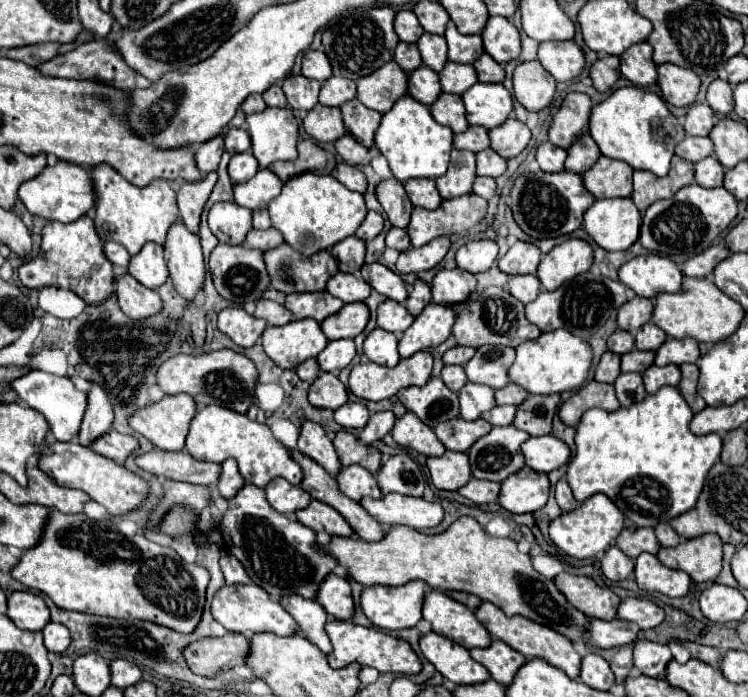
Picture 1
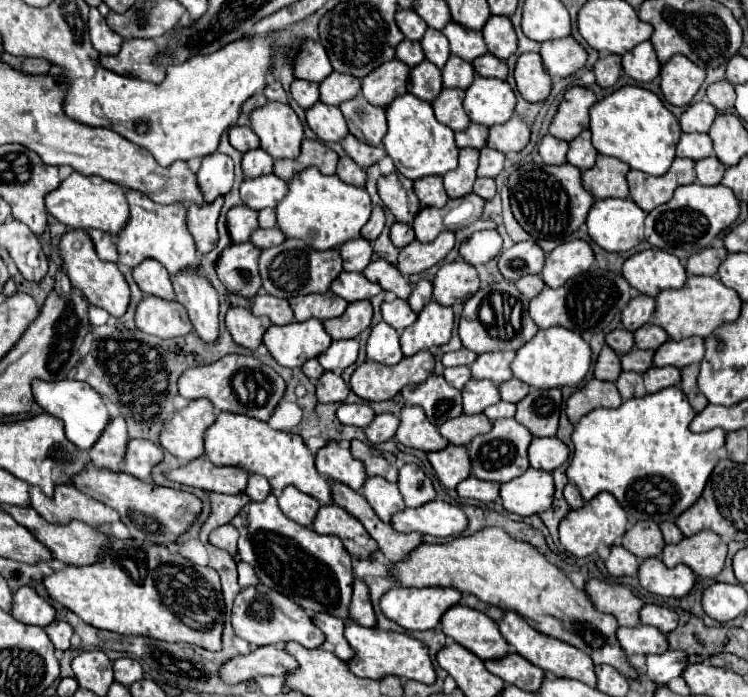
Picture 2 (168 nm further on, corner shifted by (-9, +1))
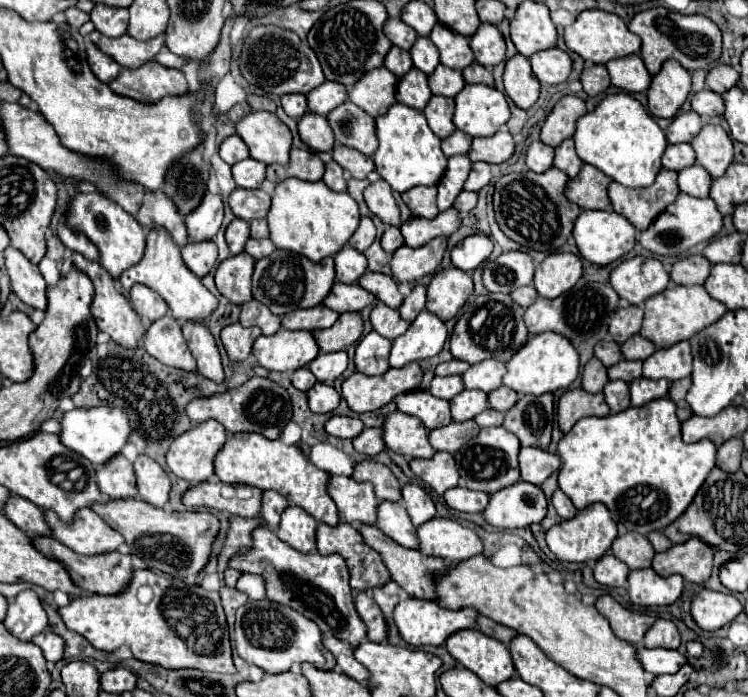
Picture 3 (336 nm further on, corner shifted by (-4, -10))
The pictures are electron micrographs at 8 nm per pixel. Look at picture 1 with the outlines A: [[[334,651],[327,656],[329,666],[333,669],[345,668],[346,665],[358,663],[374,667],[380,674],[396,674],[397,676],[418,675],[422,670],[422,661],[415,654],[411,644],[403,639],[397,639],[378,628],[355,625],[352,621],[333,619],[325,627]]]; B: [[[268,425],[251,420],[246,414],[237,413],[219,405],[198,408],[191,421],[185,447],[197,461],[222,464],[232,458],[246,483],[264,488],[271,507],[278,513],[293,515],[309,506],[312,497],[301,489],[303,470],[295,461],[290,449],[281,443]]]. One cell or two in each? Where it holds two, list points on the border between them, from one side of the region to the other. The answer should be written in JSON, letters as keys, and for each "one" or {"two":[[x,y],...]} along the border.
{"A":"one","B":{"two":[[299,486],[292,484],[285,478],[276,477],[263,487]]}}

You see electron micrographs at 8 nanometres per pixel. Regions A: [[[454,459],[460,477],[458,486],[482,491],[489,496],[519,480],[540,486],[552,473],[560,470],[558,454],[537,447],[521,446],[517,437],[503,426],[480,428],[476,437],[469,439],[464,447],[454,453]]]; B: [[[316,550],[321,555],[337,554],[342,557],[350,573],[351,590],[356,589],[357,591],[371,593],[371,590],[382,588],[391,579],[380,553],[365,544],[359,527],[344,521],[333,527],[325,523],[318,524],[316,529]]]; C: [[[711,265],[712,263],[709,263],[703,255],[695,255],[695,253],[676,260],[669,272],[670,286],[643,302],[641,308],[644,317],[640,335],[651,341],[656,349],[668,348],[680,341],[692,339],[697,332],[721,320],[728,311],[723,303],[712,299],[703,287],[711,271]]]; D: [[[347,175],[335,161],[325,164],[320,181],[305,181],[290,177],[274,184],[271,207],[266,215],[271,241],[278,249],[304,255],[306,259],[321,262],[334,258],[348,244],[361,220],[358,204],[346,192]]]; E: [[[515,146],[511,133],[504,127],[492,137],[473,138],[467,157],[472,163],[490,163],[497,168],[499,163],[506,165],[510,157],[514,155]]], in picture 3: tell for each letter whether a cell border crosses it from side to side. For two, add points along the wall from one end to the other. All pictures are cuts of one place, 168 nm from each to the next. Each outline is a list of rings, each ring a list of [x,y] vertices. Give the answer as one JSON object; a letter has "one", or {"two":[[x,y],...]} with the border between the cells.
{"A":{"two":[[521,446],[517,455],[520,479]]},"B":"one","C":{"two":[[671,283],[687,285],[702,285]]},"D":{"two":[[322,179],[331,189],[345,191]]},"E":"one"}

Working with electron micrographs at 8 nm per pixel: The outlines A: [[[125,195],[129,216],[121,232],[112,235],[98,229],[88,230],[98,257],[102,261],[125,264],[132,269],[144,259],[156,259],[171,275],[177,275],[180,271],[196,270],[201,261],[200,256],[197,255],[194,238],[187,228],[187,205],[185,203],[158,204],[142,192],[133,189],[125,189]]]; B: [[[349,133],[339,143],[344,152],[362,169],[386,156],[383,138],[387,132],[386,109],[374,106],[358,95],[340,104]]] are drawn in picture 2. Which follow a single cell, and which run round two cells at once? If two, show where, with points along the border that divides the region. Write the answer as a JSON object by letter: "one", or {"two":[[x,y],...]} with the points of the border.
{"A":{"two":[[115,235],[114,240],[119,262]]},"B":{"two":[[348,133],[352,133],[371,145],[382,145]]}}

